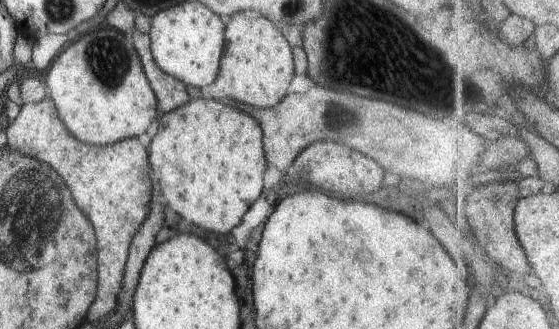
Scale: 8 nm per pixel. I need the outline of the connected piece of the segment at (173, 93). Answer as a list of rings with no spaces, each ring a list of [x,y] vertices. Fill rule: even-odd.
[[[133,30],[131,42],[139,56],[146,80],[157,100],[156,116],[162,116],[169,110],[188,102],[185,84],[173,76],[162,72],[154,62],[149,47],[149,34]]]

